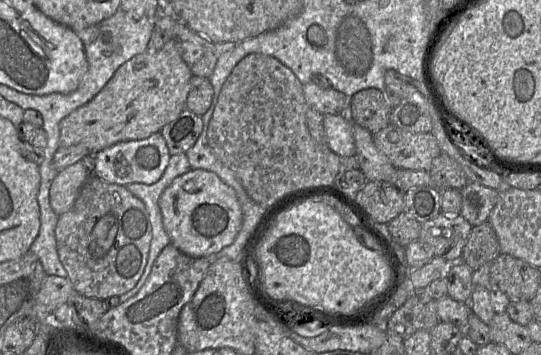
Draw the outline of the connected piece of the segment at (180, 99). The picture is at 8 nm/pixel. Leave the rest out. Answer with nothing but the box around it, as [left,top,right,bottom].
[59,40,192,154]

